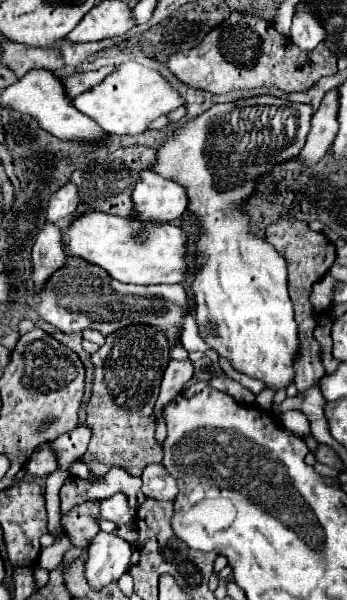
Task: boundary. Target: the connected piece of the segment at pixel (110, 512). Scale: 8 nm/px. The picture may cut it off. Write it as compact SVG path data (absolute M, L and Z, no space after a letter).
M115 493L113 497L107 497L107 499L101 499L99 501L99 509L101 509L101 517L103 519L109 519L117 525L127 525L127 523L133 523L135 519L135 509L131 509L127 505L127 497L121 495L121 493Z

